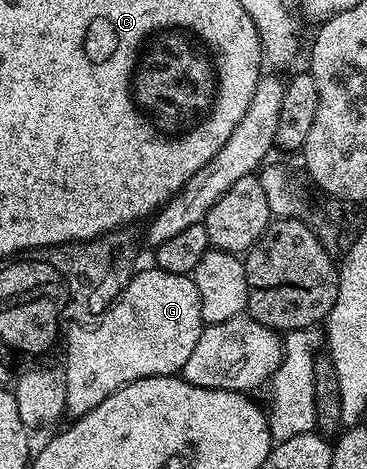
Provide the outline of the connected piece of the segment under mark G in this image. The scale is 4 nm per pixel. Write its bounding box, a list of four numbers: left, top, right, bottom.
[63,265,203,417]

